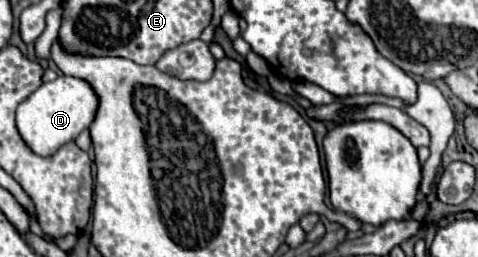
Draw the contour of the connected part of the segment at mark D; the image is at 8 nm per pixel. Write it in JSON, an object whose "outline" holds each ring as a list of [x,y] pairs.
{"outline":[[[59,76],[53,82],[41,84],[27,100],[17,108],[17,130],[25,144],[39,156],[53,156],[61,144],[73,142],[95,118],[97,96],[93,88],[79,78]]]}

